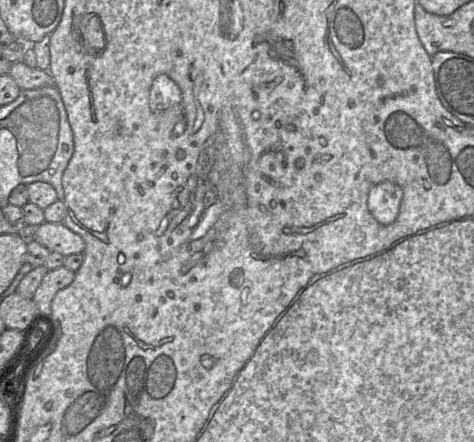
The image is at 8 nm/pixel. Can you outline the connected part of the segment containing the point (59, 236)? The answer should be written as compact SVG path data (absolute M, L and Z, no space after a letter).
M44 222L35 229L33 239L64 257L82 253L85 249L83 238L71 231L63 223Z

